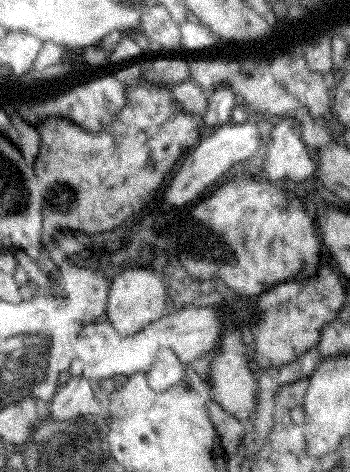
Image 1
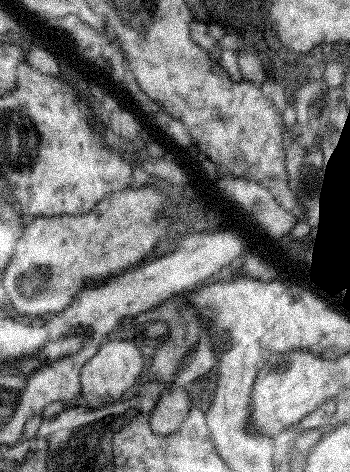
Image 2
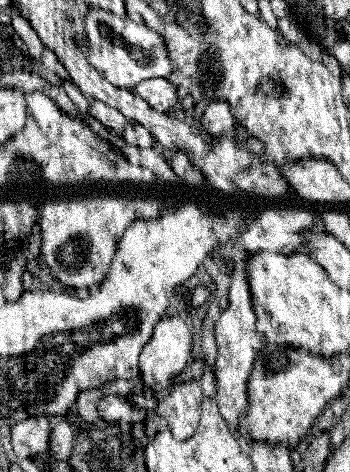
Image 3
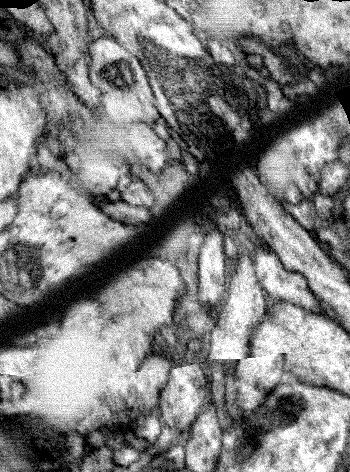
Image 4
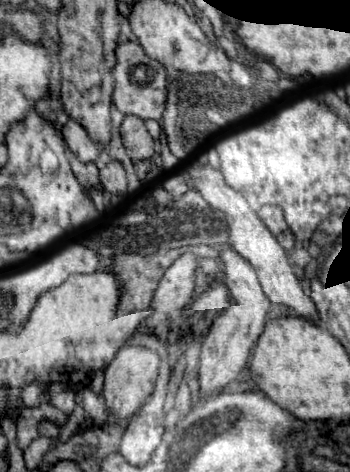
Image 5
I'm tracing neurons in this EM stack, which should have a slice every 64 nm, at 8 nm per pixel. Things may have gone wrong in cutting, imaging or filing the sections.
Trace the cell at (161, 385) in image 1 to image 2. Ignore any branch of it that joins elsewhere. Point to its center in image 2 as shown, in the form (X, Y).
(172, 410)

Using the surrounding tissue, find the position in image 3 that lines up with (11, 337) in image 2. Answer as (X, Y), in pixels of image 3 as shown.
(61, 311)

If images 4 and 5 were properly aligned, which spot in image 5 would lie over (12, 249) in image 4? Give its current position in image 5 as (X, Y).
(6, 188)

